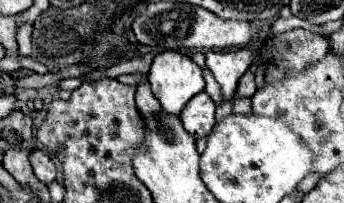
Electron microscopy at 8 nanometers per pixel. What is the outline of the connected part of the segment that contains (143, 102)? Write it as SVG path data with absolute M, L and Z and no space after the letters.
M146 78L140 80L138 86L136 86L136 106L144 114L158 114L158 112L162 112L160 102L154 98L154 94L152 94L150 84L148 84Z

